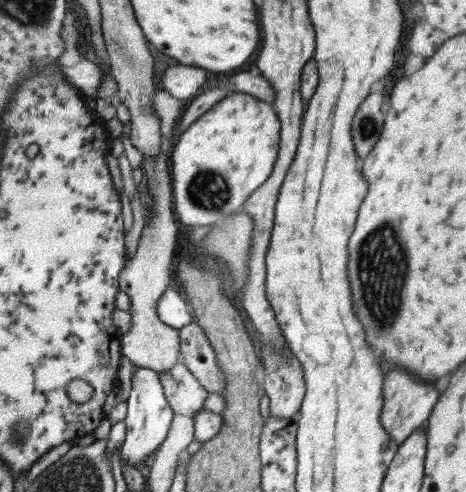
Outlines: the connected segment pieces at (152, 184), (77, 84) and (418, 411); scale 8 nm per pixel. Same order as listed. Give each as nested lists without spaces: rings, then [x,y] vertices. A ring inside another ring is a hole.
[[[153,74],[153,93],[151,93],[151,106],[153,106],[153,114],[159,118],[159,128],[161,128],[161,145],[159,145],[159,153],[155,155],[155,159],[151,157],[143,157],[143,170],[145,170],[145,178],[147,178],[147,194],[151,196],[149,199],[148,210],[148,220],[146,224],[144,222],[143,229],[141,230],[141,235],[137,248],[133,257],[127,257],[123,269],[119,272],[117,286],[118,291],[123,292],[125,296],[129,296],[129,309],[127,312],[131,319],[129,320],[129,328],[125,331],[124,334],[121,334],[119,338],[119,347],[120,354],[125,356],[129,362],[137,364],[139,367],[146,367],[148,370],[155,370],[155,373],[159,375],[161,370],[169,370],[175,362],[179,360],[179,347],[180,341],[177,329],[171,328],[163,324],[158,318],[156,310],[157,300],[161,293],[167,289],[169,284],[169,266],[171,266],[171,256],[173,256],[173,250],[176,246],[175,241],[177,236],[177,224],[173,220],[172,212],[172,200],[171,200],[171,175],[170,175],[170,162],[169,156],[171,154],[171,149],[173,145],[173,130],[175,129],[175,124],[179,120],[184,107],[187,105],[187,102],[173,98],[165,89],[157,85],[157,76]]]
[[[83,59],[73,66],[61,66],[61,78],[67,80],[69,86],[79,90],[82,95],[95,99],[103,75],[100,69],[97,64]]]
[[[401,368],[386,369],[383,378],[383,406],[379,414],[379,423],[391,437],[391,441],[395,441],[395,445],[399,446],[411,433],[424,426],[438,396],[439,390],[435,388],[433,382],[421,382]]]

